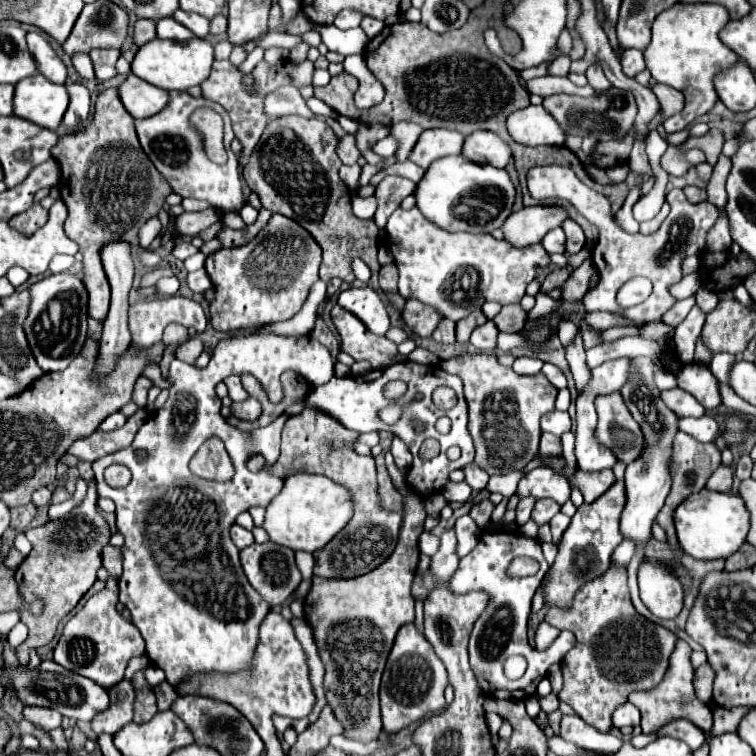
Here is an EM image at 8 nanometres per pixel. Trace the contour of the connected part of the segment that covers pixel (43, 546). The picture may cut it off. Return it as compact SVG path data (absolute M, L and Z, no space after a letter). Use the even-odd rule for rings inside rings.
M91 488L81 506L73 508L67 516L59 520L49 520L47 524L39 528L29 528L25 536L31 542L33 550L17 568L19 592L29 602L37 596L43 598L45 608L39 618L33 618L27 612L21 612L21 622L25 622L25 626L29 628L29 638L17 648L17 660L23 666L29 662L31 650L39 650L53 640L59 622L77 606L83 594L97 580L97 570L103 566L101 552L109 544L111 530L105 518L101 516L101 512L97 510L97 492ZM19 572L21 572L21 582L19 582Z

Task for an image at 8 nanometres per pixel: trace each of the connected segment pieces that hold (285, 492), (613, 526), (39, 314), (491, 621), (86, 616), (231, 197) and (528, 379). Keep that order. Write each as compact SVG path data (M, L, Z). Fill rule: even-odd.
M293 474L285 478L283 490L273 498L265 512L265 524L269 538L285 548L315 552L339 534L353 516L353 496L351 492L329 480L327 476L315 474Z
M617 480L613 488L609 488L595 502L577 508L569 528L563 532L555 564L551 566L547 586L543 588L543 598L547 606L567 610L573 604L573 596L585 582L591 582L593 578L599 578L601 574L605 574L605 570L609 570L611 554L623 540L619 532L619 516L623 506L625 506L625 486L621 480Z
M51 274L31 284L31 306L25 320L29 346L43 372L65 370L85 344L87 332L87 290L73 274Z
M485 530L475 550L471 550L465 558L461 558L455 576L449 582L449 588L456 594L465 594L471 590L485 590L491 596L491 606L477 618L475 628L469 638L469 662L477 684L485 696L491 698L509 698L509 700L523 700L525 696L533 696L537 684L547 674L547 668L559 664L563 656L575 646L575 636L567 632L567 644L551 644L551 654L537 652L527 642L527 620L531 612L531 600L547 574L549 564L543 558L541 546L537 540L529 540L519 532L507 530ZM515 556L529 556L541 564L541 570L535 576L527 578L509 578L505 574L509 562ZM521 654L527 660L527 672L519 680L509 680L503 672L503 664L509 656Z
M111 578L99 594L91 596L87 604L75 616L69 618L69 622L63 628L61 640L53 650L53 660L57 664L61 664L63 668L75 674L87 676L107 688L123 680L123 672L131 658L145 654L145 642L137 626L125 620L115 610L117 596L119 596L119 586L117 586L117 580Z
M169 92L169 104L165 106L165 110L161 110L159 114L155 114L151 118L137 120L135 128L137 128L139 142L145 150L145 154L149 156L153 166L163 174L163 178L169 182L169 186L173 188L175 194L179 194L183 198L205 200L215 210L235 212L235 214L239 214L241 208L247 204L247 198L243 194L241 176L239 176L239 164L237 164L237 158L231 150L231 142L233 142L235 134L233 134L233 128L231 128L229 114L223 106L219 106L217 102L205 100L205 98L193 98L187 92ZM201 106L213 108L225 120L225 148L229 152L229 160L223 166L213 164L207 158L205 148L203 148L203 136L199 134L199 130L189 120L191 114Z
M463 354L443 360L439 366L463 380L469 404L469 434L477 448L475 464L491 476L525 468L539 452L539 418L555 408L557 388L543 374L515 374L513 368L501 366L493 354Z

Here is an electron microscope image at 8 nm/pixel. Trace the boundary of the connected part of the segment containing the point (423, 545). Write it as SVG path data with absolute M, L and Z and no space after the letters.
M423 532L419 536L419 548L423 554L429 554L429 556L435 554L439 550L439 536L435 536L431 532Z

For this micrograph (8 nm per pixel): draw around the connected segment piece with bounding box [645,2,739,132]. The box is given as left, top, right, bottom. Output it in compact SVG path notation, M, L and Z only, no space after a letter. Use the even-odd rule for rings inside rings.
M677 2L673 8L661 12L653 22L653 40L645 50L645 60L651 76L667 86L685 94L685 108L663 122L667 132L685 130L699 116L707 114L719 100L713 78L717 72L727 70L739 56L719 40L719 30L729 22L729 12L713 3Z

